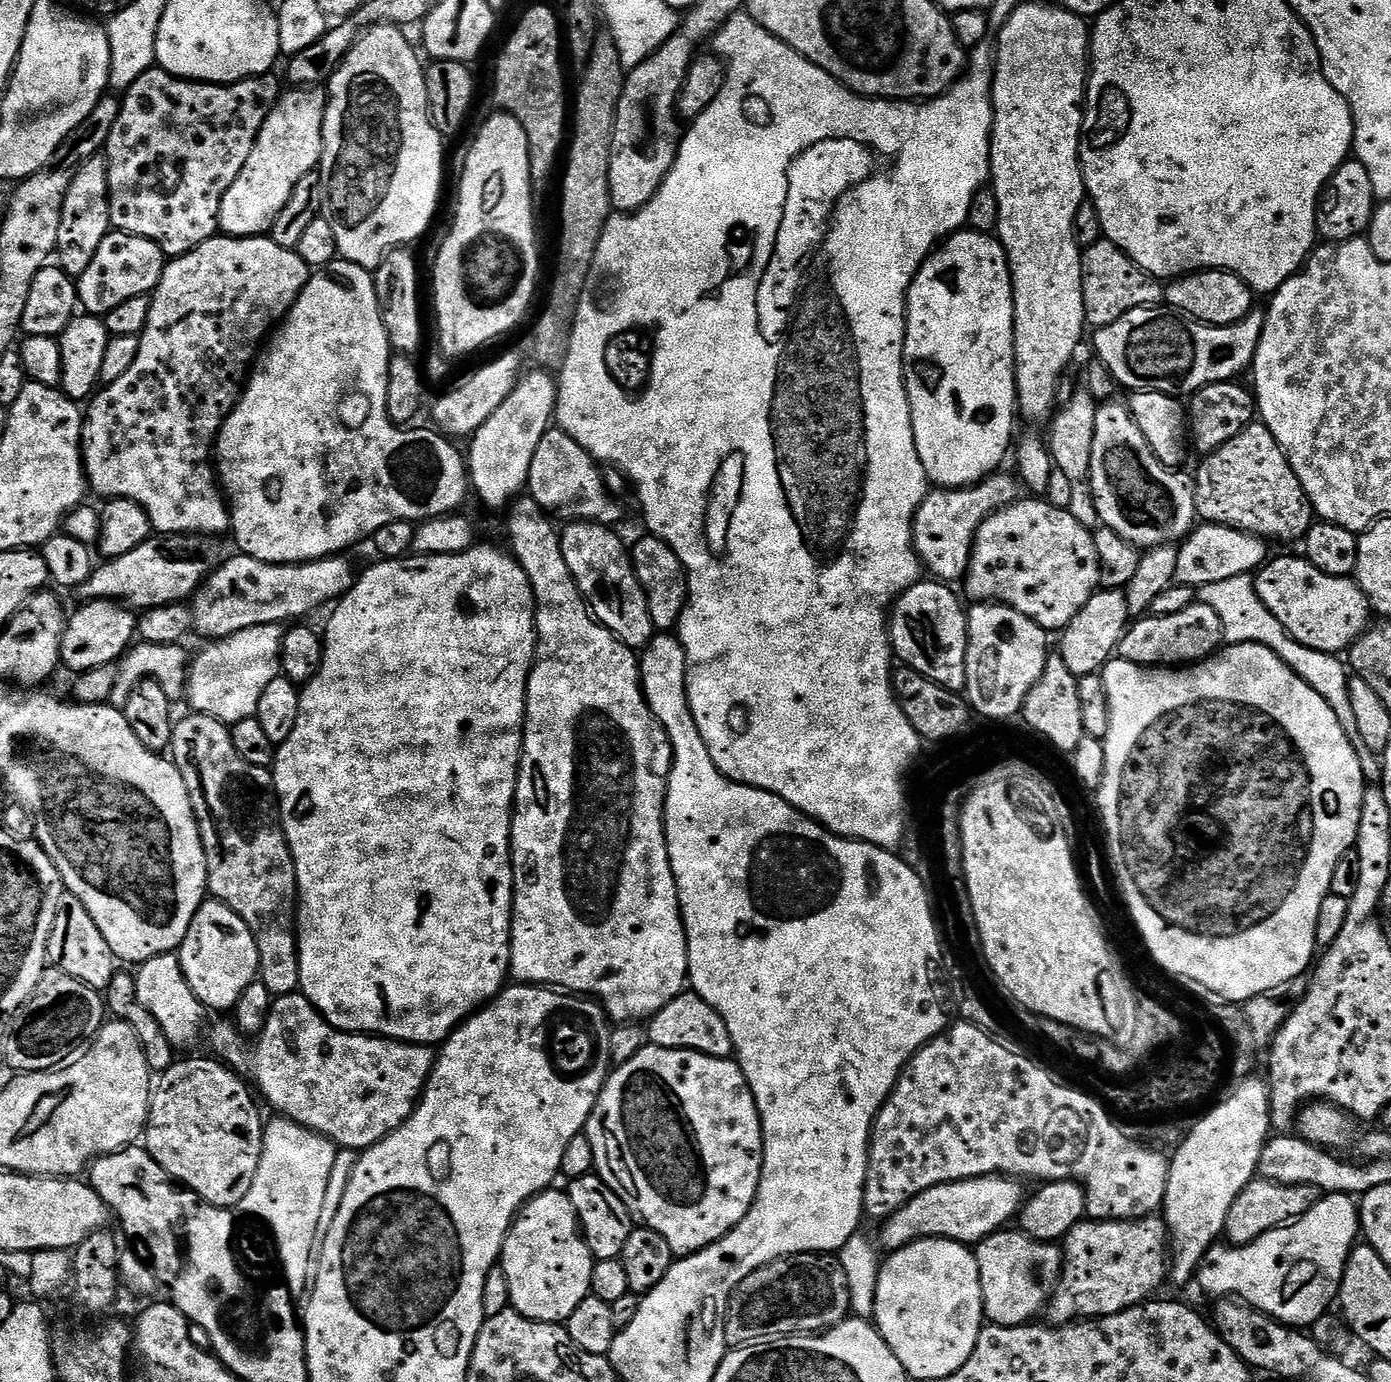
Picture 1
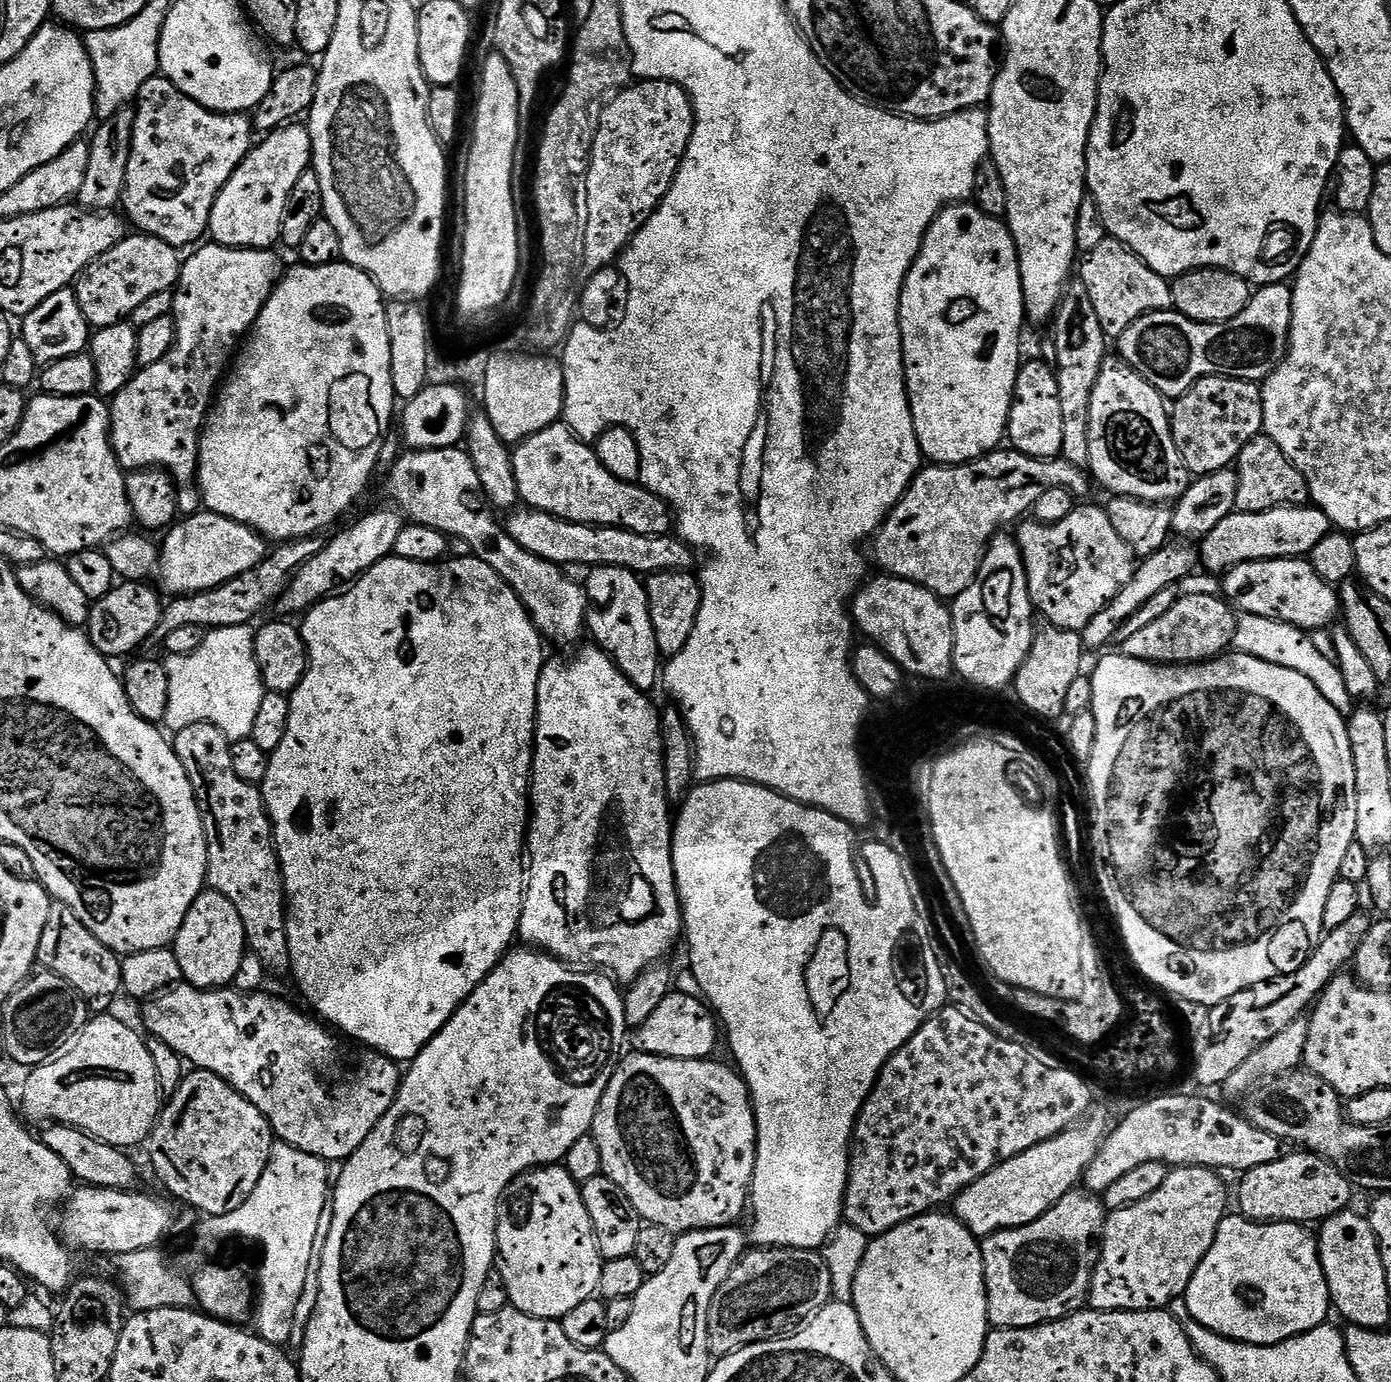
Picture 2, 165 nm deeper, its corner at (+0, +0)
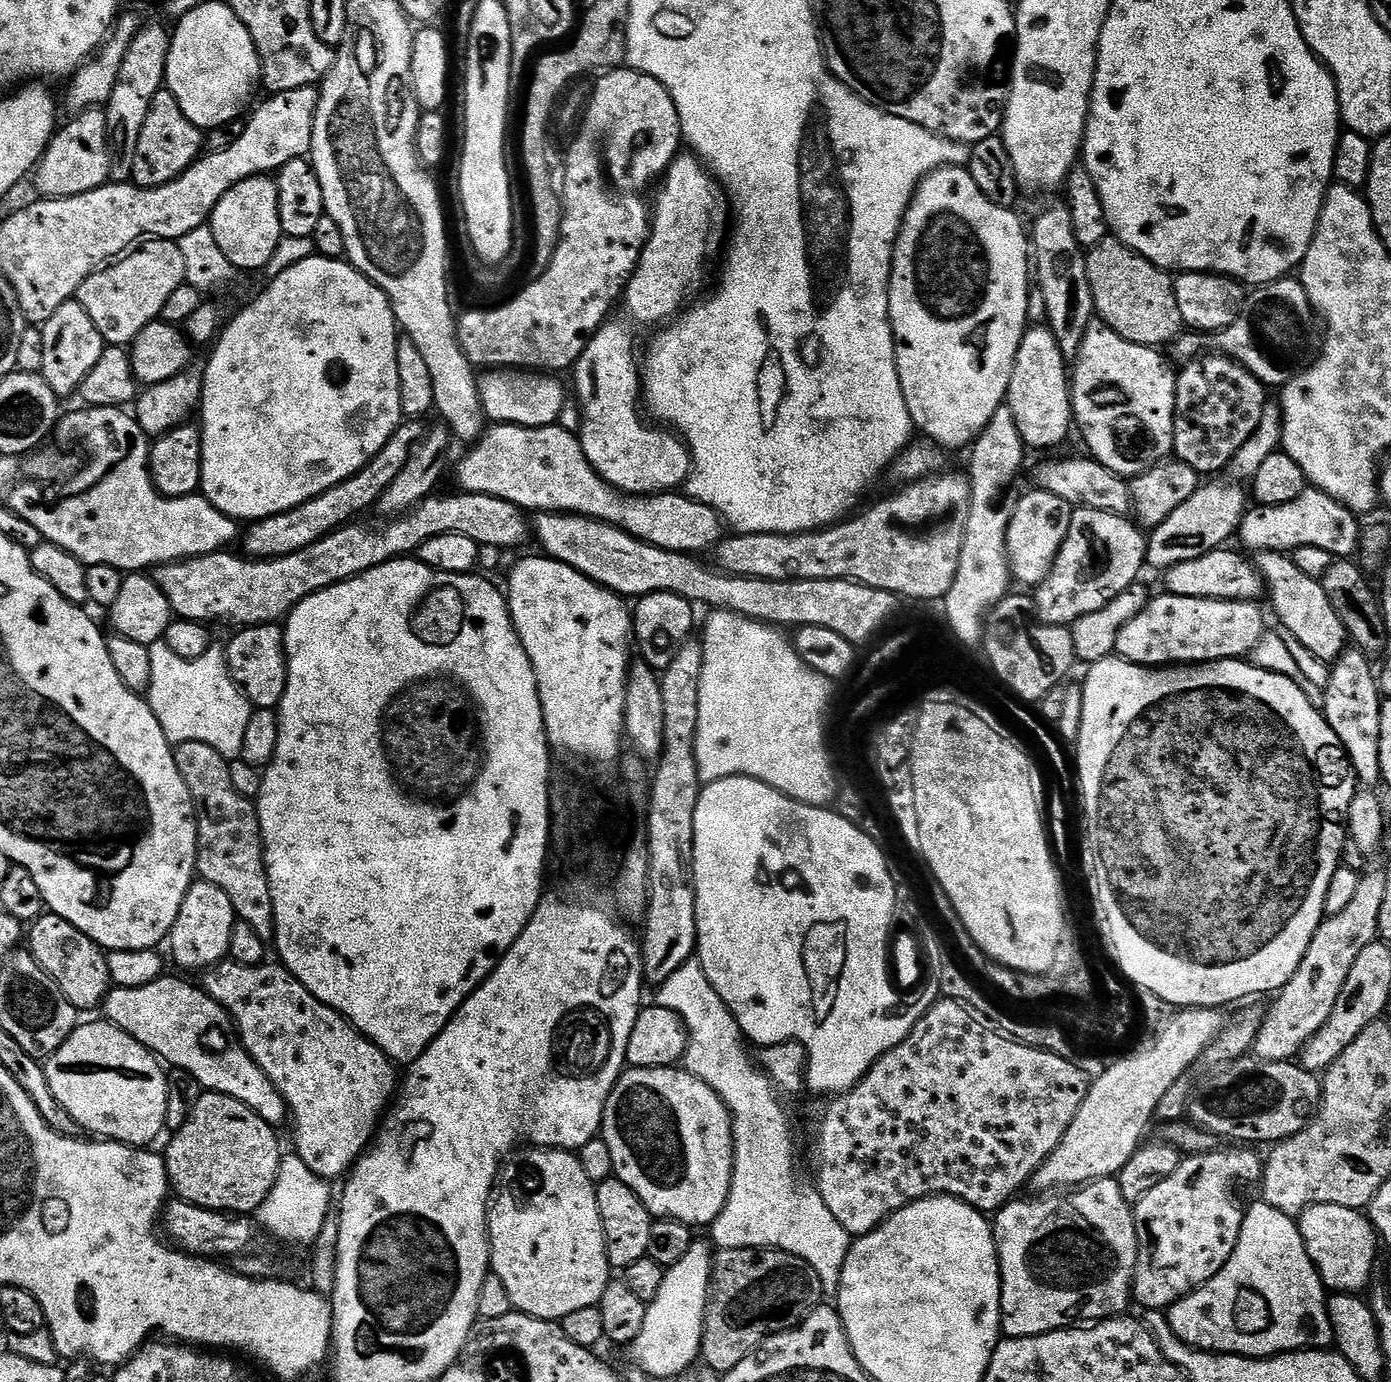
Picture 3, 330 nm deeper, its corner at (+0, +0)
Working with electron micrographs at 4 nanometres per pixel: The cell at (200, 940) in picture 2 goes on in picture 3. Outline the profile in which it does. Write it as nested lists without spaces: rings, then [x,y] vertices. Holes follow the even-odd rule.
[[[197,879],[186,890],[186,898],[182,898],[182,910],[178,910],[178,918],[174,922],[166,941],[172,947],[172,960],[180,968],[213,968],[220,961],[229,959],[230,934],[234,934],[236,911],[230,906],[230,898],[218,890],[210,882]]]

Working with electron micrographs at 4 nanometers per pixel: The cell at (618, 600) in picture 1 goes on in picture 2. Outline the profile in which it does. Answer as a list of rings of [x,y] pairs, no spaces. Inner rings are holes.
[[[618,566],[593,568],[587,576],[588,602],[594,609],[590,634],[592,632],[595,643],[612,657],[618,670],[622,670],[636,688],[645,694],[651,693],[651,688],[658,684],[662,676],[662,657],[654,638],[654,622],[650,622],[645,581],[637,573]]]

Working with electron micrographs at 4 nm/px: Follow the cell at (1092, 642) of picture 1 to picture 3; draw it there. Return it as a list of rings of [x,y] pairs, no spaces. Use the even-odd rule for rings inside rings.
[[[1205,483],[1194,495],[1186,498],[1182,506],[1178,506],[1178,510],[1174,510],[1166,522],[1151,529],[1147,537],[1147,563],[1159,570],[1167,570],[1184,562],[1194,562],[1194,558],[1202,558],[1202,554],[1225,547],[1229,543],[1227,540],[1239,533],[1240,523],[1244,521],[1244,513],[1250,504],[1249,493],[1245,489],[1244,493],[1239,483],[1231,483]]]

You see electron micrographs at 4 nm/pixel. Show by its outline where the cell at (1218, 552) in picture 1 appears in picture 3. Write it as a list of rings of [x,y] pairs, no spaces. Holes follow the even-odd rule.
[[[1308,486],[1302,494],[1298,494],[1298,498],[1285,504],[1265,504],[1245,511],[1238,540],[1246,547],[1254,548],[1258,554],[1291,554],[1297,548],[1318,546],[1334,558],[1352,558],[1361,547],[1362,524],[1356,520],[1359,520],[1357,513],[1351,512],[1342,502],[1330,498],[1330,494],[1321,492],[1319,488]]]

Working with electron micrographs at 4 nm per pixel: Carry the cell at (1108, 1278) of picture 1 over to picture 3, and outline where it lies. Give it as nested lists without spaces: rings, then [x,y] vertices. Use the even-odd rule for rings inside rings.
[[[1228,1146],[1232,1148],[1217,1147],[1214,1152],[1197,1152],[1188,1154],[1183,1157],[1178,1166],[1178,1170],[1174,1170],[1174,1174],[1170,1174],[1170,1178],[1166,1178],[1166,1182],[1158,1182],[1158,1186],[1154,1186],[1154,1190],[1150,1190],[1150,1194],[1146,1194],[1141,1200],[1135,1201],[1134,1211],[1136,1214],[1136,1233],[1138,1234],[1138,1262],[1134,1270],[1134,1278],[1132,1279],[1132,1295],[1135,1303],[1141,1304],[1144,1310],[1167,1310],[1172,1305],[1177,1304],[1183,1296],[1189,1296],[1194,1289],[1202,1287],[1206,1282],[1210,1282],[1210,1278],[1214,1278],[1214,1274],[1218,1274],[1218,1270],[1222,1270],[1222,1266],[1226,1266],[1226,1262],[1230,1258],[1230,1254],[1234,1254],[1234,1246],[1238,1246],[1238,1234],[1242,1230],[1242,1222],[1244,1221],[1245,1209],[1240,1208],[1240,1204],[1236,1201],[1236,1184],[1244,1184],[1249,1180],[1253,1186],[1259,1185],[1262,1180],[1262,1156],[1256,1152],[1251,1152],[1248,1148],[1236,1148],[1240,1146]]]

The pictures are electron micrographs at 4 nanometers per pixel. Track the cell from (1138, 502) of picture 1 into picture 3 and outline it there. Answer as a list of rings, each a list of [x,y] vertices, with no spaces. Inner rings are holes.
[[[1093,319],[1082,340],[1080,353],[1074,358],[1070,372],[1072,414],[1075,427],[1080,427],[1084,444],[1093,460],[1102,462],[1114,474],[1131,478],[1148,472],[1155,464],[1162,464],[1173,455],[1174,410],[1176,409],[1177,369],[1166,359],[1163,351],[1135,344],[1118,334],[1103,320]]]

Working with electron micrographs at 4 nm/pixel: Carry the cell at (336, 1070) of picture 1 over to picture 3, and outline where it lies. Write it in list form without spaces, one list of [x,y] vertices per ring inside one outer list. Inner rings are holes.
[[[165,974],[150,986],[113,987],[102,1005],[103,1019],[118,1026],[130,1038],[146,1046],[165,1065],[181,1068],[198,1078],[201,1089],[221,1092],[254,1110],[267,1124],[280,1126],[290,1113],[282,1094],[250,1058],[248,1051],[234,1042],[234,1025],[228,1011],[203,987],[175,980]]]

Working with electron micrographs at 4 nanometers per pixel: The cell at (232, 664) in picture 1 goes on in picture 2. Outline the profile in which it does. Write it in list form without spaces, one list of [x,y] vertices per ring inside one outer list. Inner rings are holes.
[[[249,625],[211,629],[194,654],[168,656],[166,667],[170,678],[170,702],[166,702],[162,724],[169,733],[181,732],[186,726],[195,724],[213,724],[223,730],[231,741],[251,737],[254,718],[258,718],[258,708],[262,706],[266,689],[256,661],[256,632]]]

